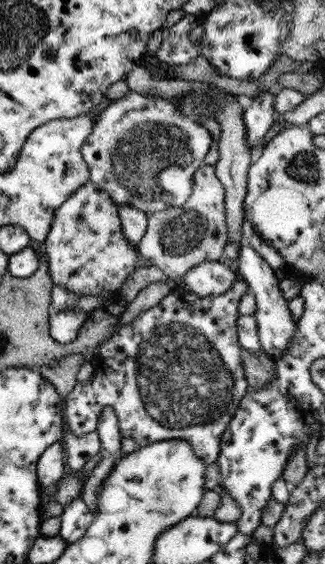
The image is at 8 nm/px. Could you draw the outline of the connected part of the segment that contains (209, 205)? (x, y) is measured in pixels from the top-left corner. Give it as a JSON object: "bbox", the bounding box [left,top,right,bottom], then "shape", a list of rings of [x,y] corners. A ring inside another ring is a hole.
{"bbox":[138,164,229,283],"shape":[[[203,164],[194,173],[193,181],[192,194],[181,207],[170,207],[166,210],[154,211],[154,213],[148,215],[146,234],[142,242],[138,244],[140,259],[150,260],[152,265],[161,269],[166,277],[177,283],[198,263],[222,260],[229,235],[225,216],[225,190],[215,175],[214,165]]]}

